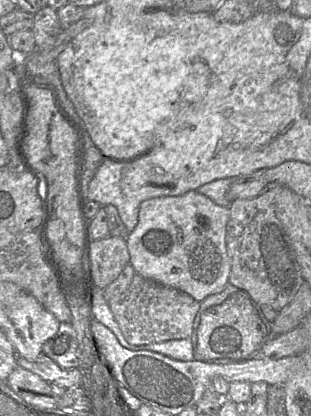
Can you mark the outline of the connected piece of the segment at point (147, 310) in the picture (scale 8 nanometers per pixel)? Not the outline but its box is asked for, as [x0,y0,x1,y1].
[104,263,201,345]

